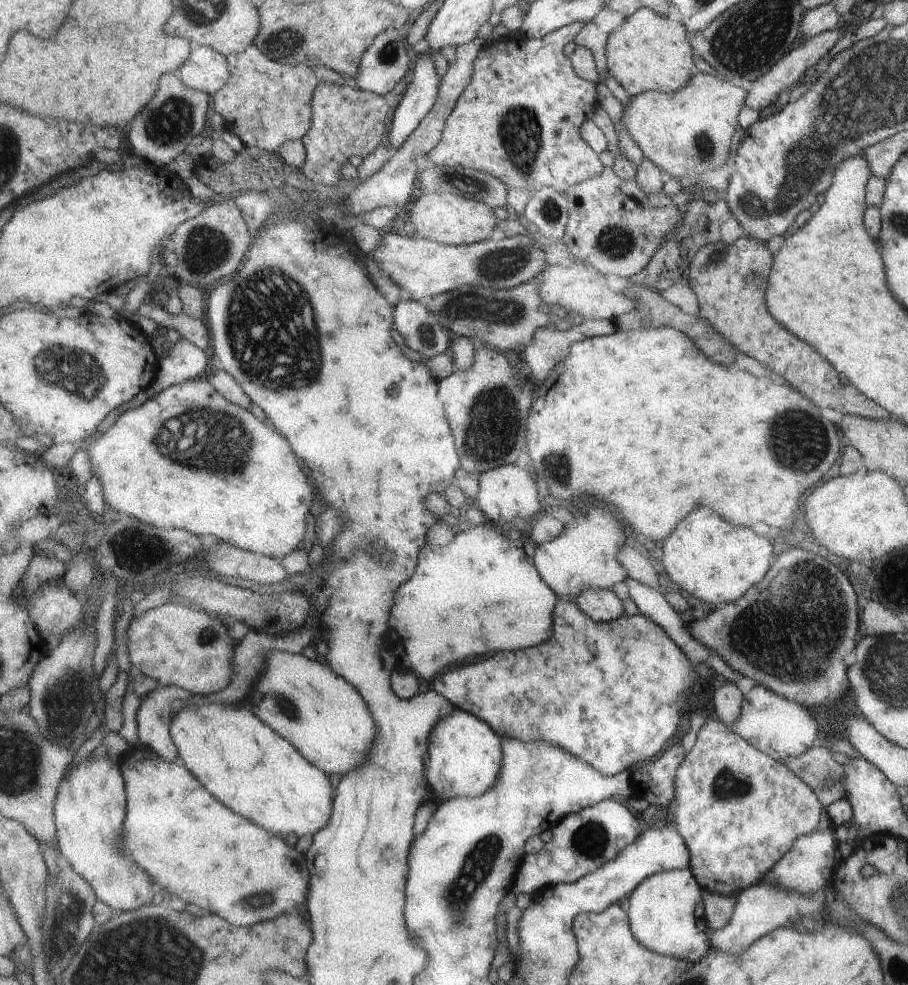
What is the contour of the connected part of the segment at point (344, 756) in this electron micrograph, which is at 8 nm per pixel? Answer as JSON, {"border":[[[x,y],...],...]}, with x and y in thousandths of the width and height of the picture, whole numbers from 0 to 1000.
{"border":[[[298,664],[294,680],[290,680],[276,706],[276,721],[323,757],[329,757],[347,778],[356,778],[362,786],[380,786],[402,772],[404,765],[400,763],[406,763],[413,749],[413,731],[398,705],[356,672],[340,670],[334,664]]]}

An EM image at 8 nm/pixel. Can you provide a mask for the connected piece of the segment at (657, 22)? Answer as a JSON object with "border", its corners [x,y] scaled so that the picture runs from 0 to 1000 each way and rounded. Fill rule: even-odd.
{"border":[[[715,8],[703,9],[689,18],[684,30],[670,37],[670,71],[695,97],[714,92],[743,95],[759,85],[765,71],[763,49],[757,37],[751,23],[730,18]]]}

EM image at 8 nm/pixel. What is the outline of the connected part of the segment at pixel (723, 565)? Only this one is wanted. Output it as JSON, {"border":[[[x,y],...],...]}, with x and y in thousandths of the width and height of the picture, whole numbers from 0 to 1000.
{"border":[[[770,516],[763,518],[750,534],[732,548],[729,572],[733,582],[753,599],[787,618],[816,607],[825,595],[834,593],[845,581],[851,558],[845,546],[831,544],[825,536],[805,534],[790,522]]]}

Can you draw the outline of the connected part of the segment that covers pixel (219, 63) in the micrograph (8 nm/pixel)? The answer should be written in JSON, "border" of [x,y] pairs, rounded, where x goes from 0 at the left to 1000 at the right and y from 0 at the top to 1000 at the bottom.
{"border":[[[219,47],[213,51],[206,67],[199,71],[199,81],[215,91],[224,91],[228,95],[238,95],[252,83],[252,59],[235,49]]]}

